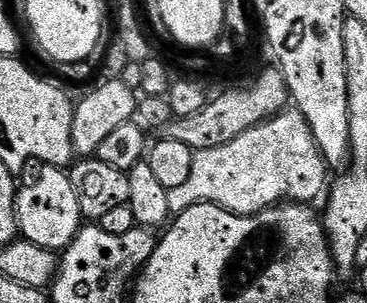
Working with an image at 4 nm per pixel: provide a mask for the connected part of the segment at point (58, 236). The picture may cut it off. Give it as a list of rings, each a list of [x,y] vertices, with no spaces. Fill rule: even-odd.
[[[45,166],[40,172],[21,186],[16,193],[16,226],[23,238],[29,239],[34,245],[42,245],[42,249],[53,253],[63,253],[80,232],[82,216],[78,209],[78,197],[74,197],[74,185],[69,172],[59,167]]]

